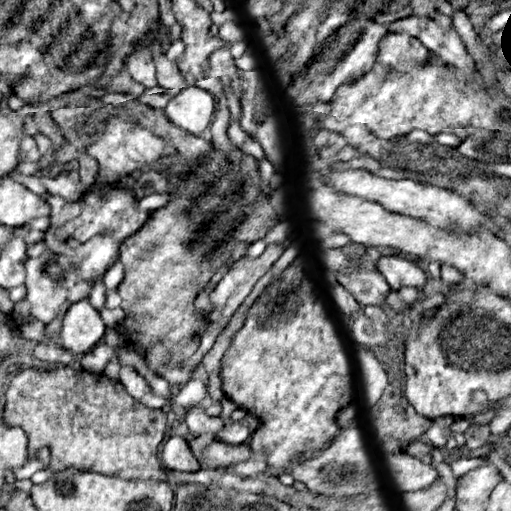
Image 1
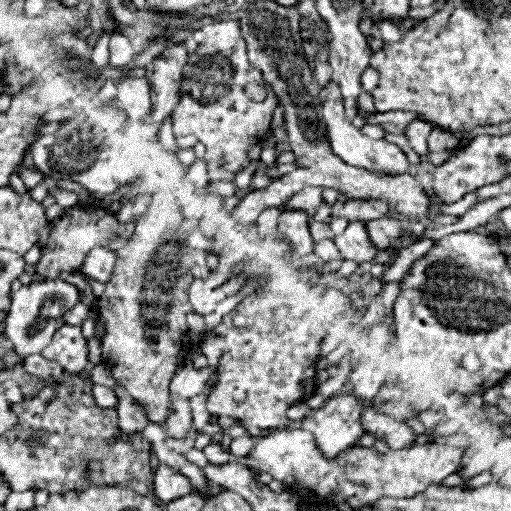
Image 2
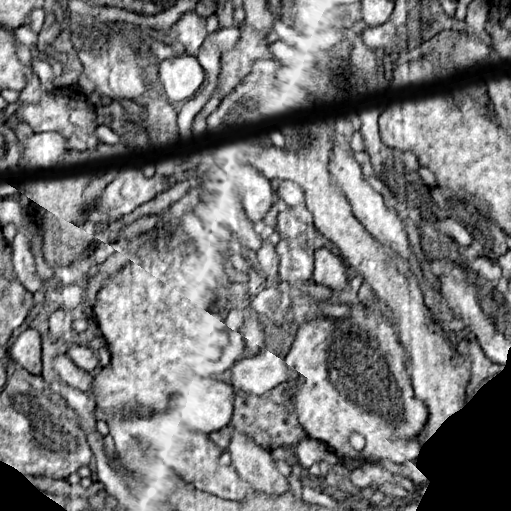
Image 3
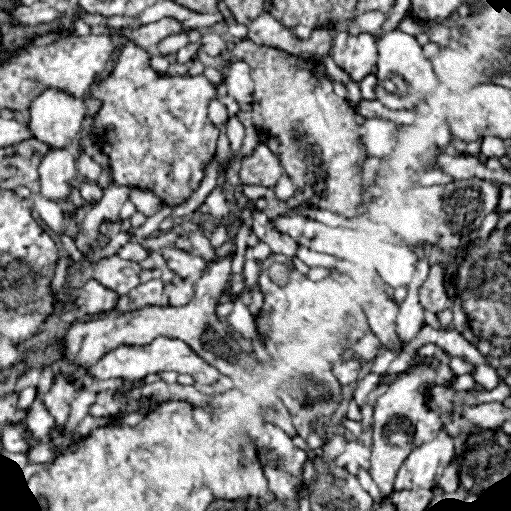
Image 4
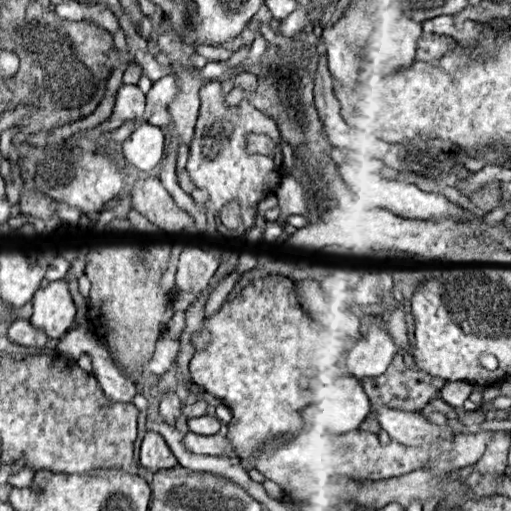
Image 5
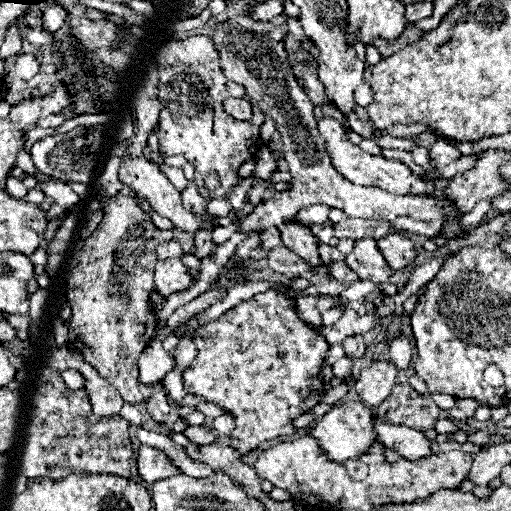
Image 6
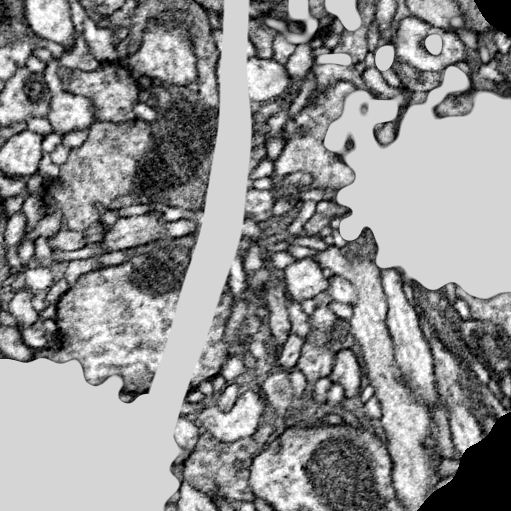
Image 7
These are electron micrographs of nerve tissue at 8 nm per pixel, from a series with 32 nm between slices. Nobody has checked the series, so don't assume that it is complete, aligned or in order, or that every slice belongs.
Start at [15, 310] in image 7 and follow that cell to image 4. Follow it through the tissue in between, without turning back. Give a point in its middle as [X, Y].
[212, 44]

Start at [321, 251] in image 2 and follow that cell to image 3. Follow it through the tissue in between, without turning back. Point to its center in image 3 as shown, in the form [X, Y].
[266, 257]

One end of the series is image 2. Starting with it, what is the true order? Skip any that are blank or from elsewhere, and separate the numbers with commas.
2, 6, 4, 5, 3, 1, 7

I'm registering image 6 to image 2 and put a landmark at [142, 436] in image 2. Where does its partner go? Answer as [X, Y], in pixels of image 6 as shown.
[120, 418]

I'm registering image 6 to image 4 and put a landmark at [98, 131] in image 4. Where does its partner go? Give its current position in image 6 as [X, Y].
[316, 398]

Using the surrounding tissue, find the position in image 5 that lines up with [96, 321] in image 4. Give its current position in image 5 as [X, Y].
[414, 250]

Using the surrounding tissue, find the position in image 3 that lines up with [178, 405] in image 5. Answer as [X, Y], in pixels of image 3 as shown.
[69, 323]

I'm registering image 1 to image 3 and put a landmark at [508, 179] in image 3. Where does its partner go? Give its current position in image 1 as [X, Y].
[482, 99]

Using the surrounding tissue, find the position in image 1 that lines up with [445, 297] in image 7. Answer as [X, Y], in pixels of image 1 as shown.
[425, 144]

